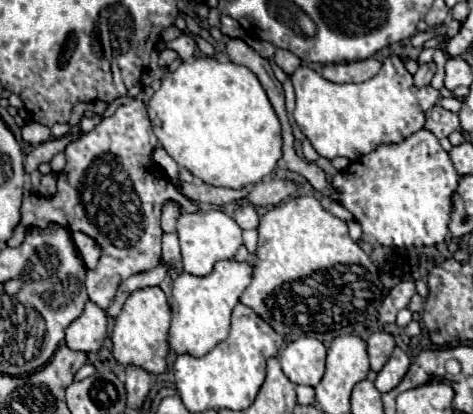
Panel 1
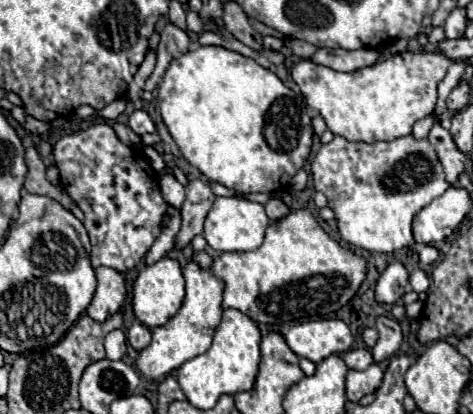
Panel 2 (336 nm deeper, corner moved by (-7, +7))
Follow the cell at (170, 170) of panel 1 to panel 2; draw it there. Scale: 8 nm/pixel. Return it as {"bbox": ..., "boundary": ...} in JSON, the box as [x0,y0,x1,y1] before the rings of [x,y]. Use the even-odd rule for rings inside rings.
{"bbox":[128,111,154,135],"boundary":[[[134,111],[132,115],[130,115],[130,119],[128,119],[128,127],[134,131],[134,133],[138,133],[138,135],[144,135],[144,133],[154,133],[154,121],[150,119],[150,115],[148,113],[144,113],[144,111]]]}

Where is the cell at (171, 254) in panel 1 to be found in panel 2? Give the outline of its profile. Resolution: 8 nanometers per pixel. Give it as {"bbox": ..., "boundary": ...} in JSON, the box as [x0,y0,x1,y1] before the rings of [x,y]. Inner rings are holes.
{"bbox":[160,173,186,209],"boundary":[[[172,173],[160,175],[160,191],[162,191],[162,197],[166,199],[166,203],[170,203],[176,209],[182,205],[184,195],[186,195],[186,187],[182,183],[178,183]]]}

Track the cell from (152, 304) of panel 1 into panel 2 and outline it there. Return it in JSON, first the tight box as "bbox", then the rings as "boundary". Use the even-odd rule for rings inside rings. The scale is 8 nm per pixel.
{"bbox":[132,257,184,329],"boundary":[[[162,257],[158,263],[144,267],[134,281],[134,297],[132,297],[134,313],[150,329],[164,325],[180,309],[182,299],[184,299],[184,277],[180,263],[176,259]]]}

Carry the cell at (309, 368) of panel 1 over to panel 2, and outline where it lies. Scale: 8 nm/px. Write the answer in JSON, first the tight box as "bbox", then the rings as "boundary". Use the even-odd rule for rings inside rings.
{"bbox":[286,319,354,363],"boundary":[[[340,319],[298,323],[286,333],[286,343],[290,349],[314,363],[320,363],[330,355],[346,353],[352,347],[352,341],[354,339],[348,325]]]}

